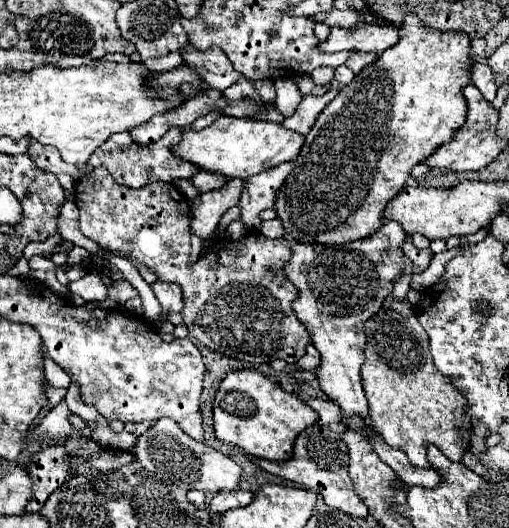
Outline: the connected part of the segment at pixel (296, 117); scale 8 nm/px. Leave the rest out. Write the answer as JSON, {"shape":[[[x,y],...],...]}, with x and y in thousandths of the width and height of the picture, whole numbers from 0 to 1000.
{"shape":[[[646,170],[639,182],[611,182],[611,178],[607,178],[607,182],[587,197],[587,205],[580,208],[580,216],[576,216],[572,223],[560,223],[552,235],[564,239],[564,242],[576,246],[576,250],[587,250],[587,254],[599,258],[599,254],[611,246],[611,235],[619,231],[623,216],[635,208],[635,201],[639,201],[646,189],[658,186],[662,174],[666,174],[666,170]]]}

